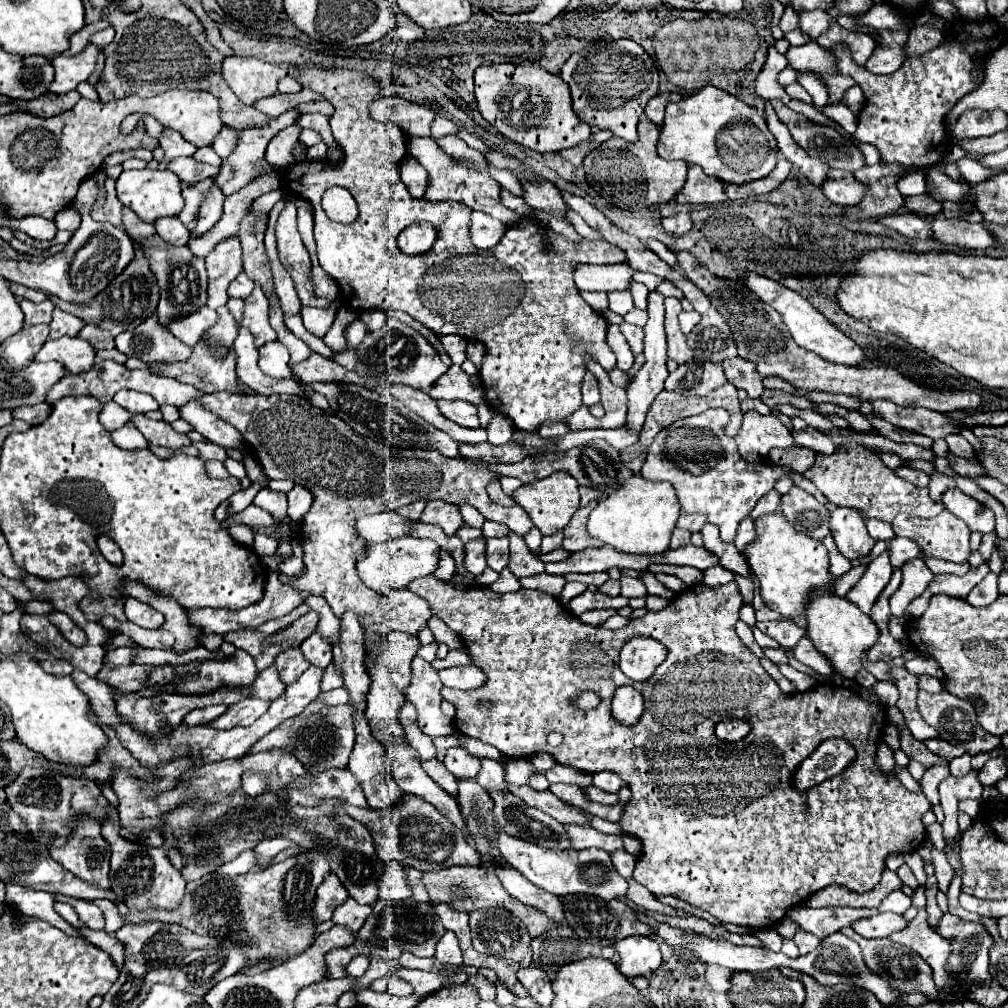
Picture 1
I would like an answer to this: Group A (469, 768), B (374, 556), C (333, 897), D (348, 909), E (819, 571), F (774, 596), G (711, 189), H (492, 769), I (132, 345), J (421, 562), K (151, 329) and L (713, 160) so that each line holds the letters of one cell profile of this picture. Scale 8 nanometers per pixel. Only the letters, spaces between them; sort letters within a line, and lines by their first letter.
A
B J
C
D
E F
G
H
I K
L

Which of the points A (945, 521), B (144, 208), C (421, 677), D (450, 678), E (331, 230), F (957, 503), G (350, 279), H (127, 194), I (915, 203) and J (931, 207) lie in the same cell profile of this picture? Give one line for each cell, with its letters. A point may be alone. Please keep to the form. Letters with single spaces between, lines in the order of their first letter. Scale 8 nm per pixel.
A
B H
C
D
E G
F
I J

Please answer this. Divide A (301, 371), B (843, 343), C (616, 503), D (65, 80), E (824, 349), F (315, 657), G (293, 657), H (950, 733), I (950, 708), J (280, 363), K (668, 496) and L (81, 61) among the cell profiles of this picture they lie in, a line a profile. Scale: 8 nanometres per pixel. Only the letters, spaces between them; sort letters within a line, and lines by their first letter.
A
B E
C K
D L
F
G
H I
J

